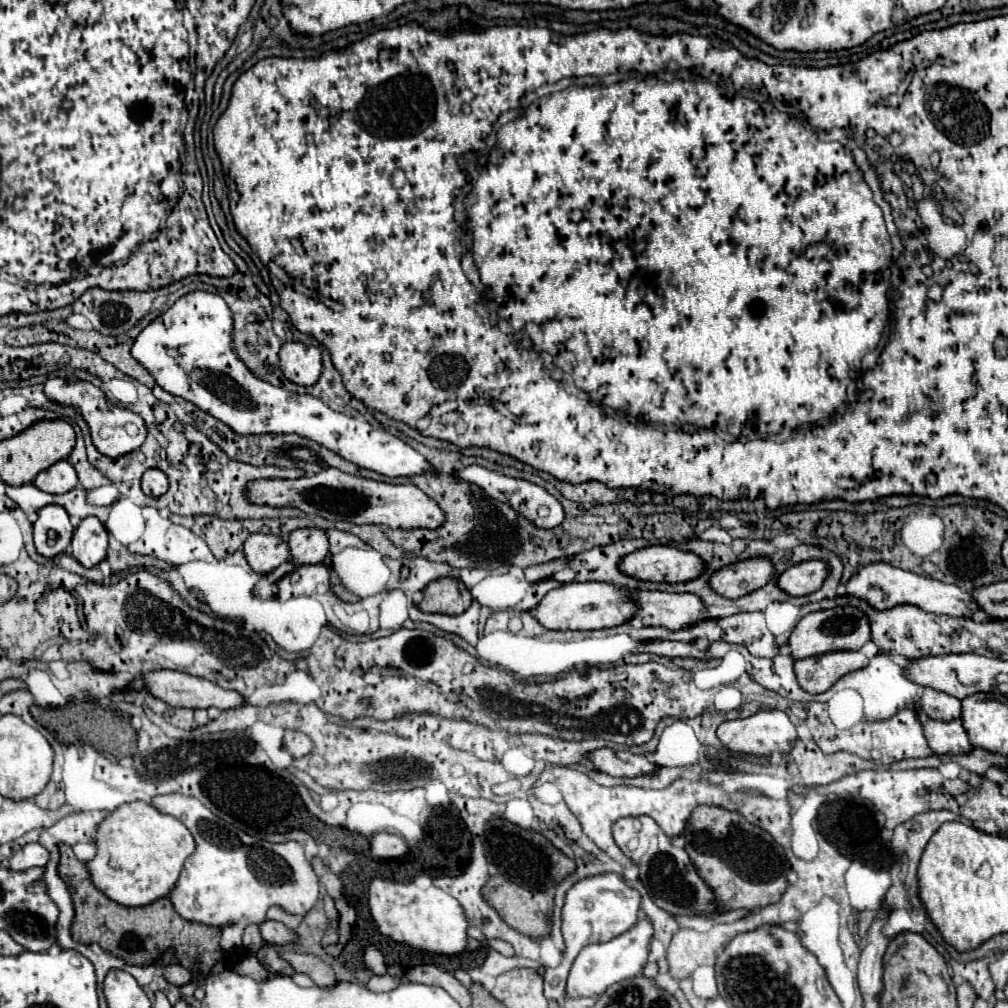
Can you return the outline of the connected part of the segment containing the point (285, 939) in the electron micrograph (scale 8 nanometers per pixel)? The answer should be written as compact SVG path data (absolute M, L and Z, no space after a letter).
M275 920L259 922L259 932L261 932L263 940L269 944L289 944L295 940L295 934L287 926L283 926L281 922L275 922Z

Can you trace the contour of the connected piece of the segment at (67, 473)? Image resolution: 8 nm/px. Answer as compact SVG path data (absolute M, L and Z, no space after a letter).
M59 460L43 470L33 484L49 494L65 494L77 486L77 472L73 472L73 466L67 460Z

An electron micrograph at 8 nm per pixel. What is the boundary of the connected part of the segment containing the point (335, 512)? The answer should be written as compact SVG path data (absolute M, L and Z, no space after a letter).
M325 468L315 476L297 480L255 480L247 486L249 498L257 504L295 506L305 514L323 516L327 520L345 520L353 524L379 524L387 528L427 528L435 530L445 524L439 504L413 484L387 484L363 476L353 476L337 468Z

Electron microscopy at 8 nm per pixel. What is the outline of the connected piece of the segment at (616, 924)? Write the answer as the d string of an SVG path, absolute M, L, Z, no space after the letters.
M607 872L607 874L597 874L597 876L585 876L579 882L575 882L567 890L565 904L561 910L561 932L565 938L563 960L557 968L547 968L547 972L543 974L545 998L547 1000L563 998L567 974L569 974L569 968L571 968L573 960L577 958L579 950L587 944L607 942L607 940L627 932L639 920L639 906L641 906L639 892L629 888L625 884L623 876L619 876L619 874Z

